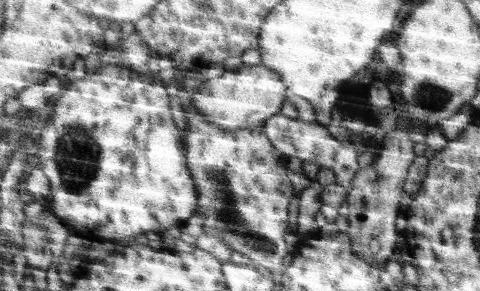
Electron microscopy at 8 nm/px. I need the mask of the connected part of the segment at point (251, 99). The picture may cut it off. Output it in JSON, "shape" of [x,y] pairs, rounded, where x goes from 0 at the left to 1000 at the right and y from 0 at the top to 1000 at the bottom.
{"shape":[[[542,216],[471,244],[458,268],[425,282],[413,320],[402,323],[400,357],[431,409],[456,426],[469,450],[490,450],[517,436],[548,436],[554,416],[583,388],[596,351],[596,296],[575,247]]]}

